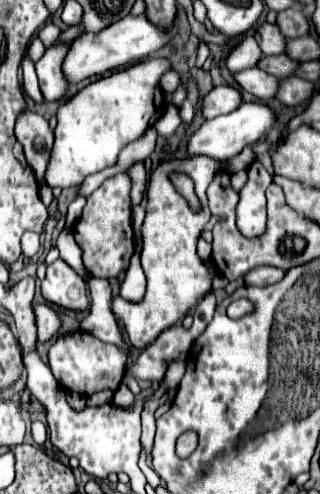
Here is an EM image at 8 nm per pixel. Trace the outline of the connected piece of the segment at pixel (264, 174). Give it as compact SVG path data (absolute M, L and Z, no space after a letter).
M260 162L248 166L248 182L240 188L236 206L236 224L246 238L258 238L266 232L266 196L264 190L272 184L272 176Z

